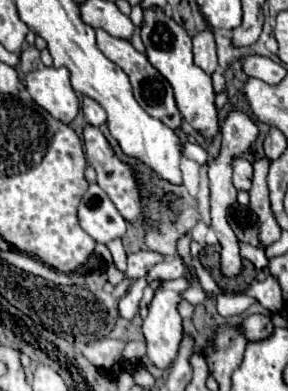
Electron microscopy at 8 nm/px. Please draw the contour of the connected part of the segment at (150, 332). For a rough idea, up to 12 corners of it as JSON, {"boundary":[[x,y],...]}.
{"boundary":[[168,280],[142,324],[146,358],[166,370],[182,340],[176,310],[188,280]]}

